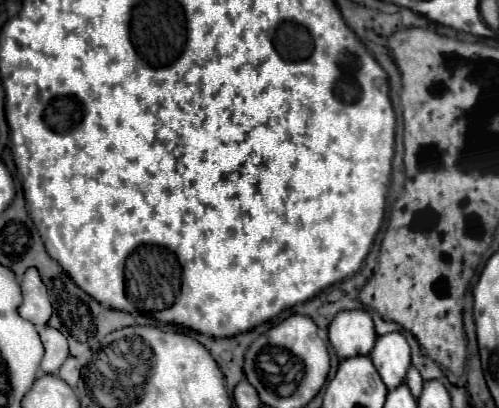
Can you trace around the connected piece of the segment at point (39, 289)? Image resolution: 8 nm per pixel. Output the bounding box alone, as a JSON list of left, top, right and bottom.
[17,267,51,327]

